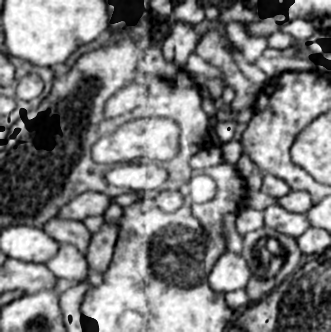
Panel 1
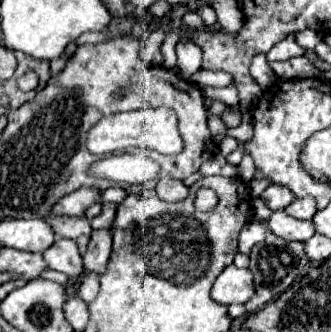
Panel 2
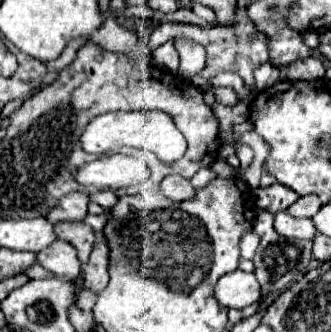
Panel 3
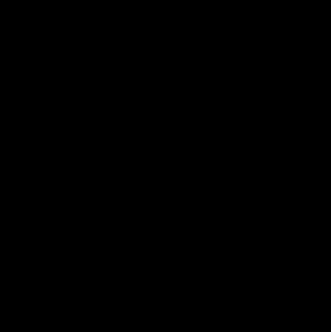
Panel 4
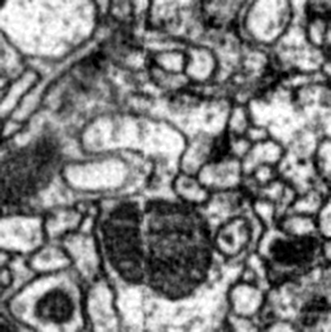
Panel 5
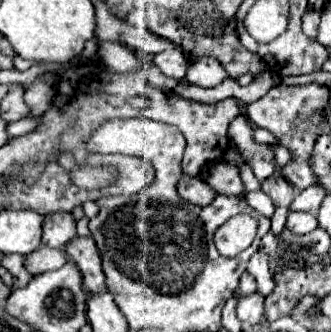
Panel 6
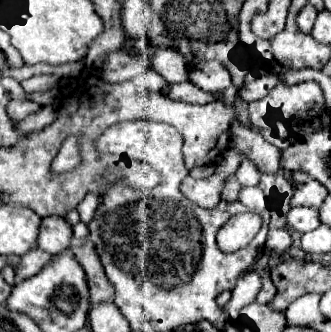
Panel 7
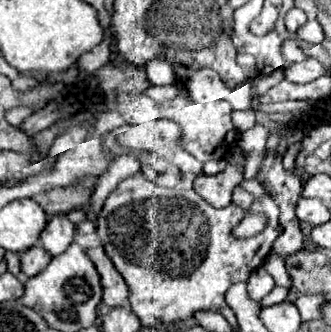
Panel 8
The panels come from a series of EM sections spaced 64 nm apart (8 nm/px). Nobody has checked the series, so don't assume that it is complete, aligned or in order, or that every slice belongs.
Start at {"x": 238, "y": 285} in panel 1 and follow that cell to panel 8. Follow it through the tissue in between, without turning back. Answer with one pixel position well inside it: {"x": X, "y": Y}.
{"x": 282, "y": 320}

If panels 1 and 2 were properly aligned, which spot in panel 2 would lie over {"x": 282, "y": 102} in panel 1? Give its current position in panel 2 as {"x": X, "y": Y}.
{"x": 284, "y": 111}

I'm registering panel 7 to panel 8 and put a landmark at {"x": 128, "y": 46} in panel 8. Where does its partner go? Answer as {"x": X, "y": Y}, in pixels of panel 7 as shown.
{"x": 137, "y": 42}

